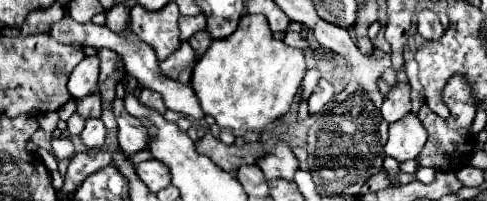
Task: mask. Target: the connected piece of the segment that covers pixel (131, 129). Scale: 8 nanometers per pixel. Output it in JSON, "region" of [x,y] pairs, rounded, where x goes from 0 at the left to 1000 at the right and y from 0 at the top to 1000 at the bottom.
{"region":[[[240,488],[232,507],[232,557],[236,557],[240,617],[244,617],[244,726],[248,726],[248,746],[261,776],[273,776],[290,746],[302,746],[306,736],[302,637],[281,587],[273,587],[269,567],[257,557],[253,498]]]}

